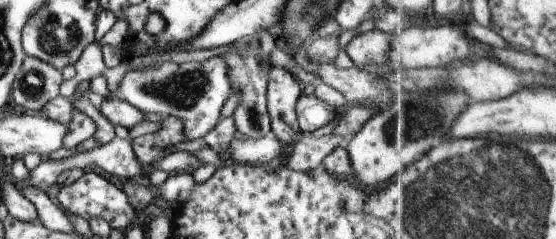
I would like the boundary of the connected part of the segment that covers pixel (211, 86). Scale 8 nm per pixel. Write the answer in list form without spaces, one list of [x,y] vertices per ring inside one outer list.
[[[213,53],[204,62],[164,62],[163,64],[140,65],[138,70],[128,72],[116,94],[142,112],[156,112],[176,116],[184,124],[186,141],[198,140],[213,130],[222,116],[222,107],[232,94],[230,68],[222,56]]]

